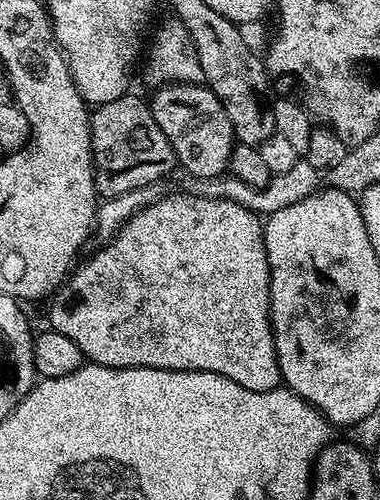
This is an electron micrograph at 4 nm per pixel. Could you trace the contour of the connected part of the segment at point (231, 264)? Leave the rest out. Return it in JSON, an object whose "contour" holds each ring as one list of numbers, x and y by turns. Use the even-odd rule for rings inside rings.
{"contour":[[168,192,157,203,137,211,125,227,115,234,115,238,104,249,96,249,83,266,76,268,67,280,59,286,50,298,50,328,56,329,65,339,73,339,88,362,114,369,192,369,225,375,249,391,269,391,281,385,275,336,271,330,271,280,269,279,269,259,263,242,264,222,245,207,225,199,198,197,197,194]]}

